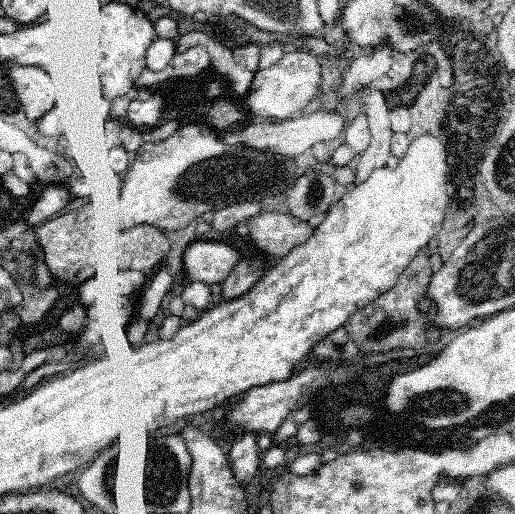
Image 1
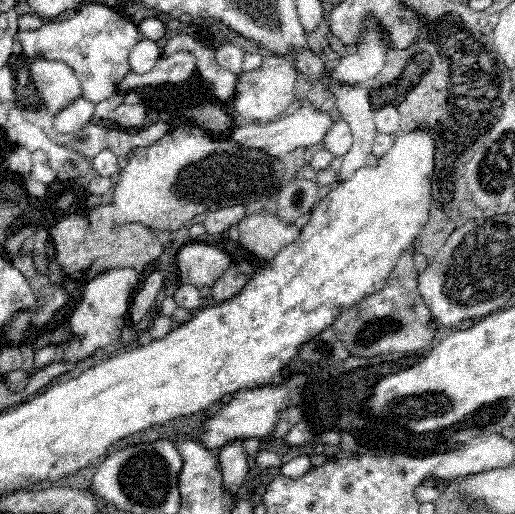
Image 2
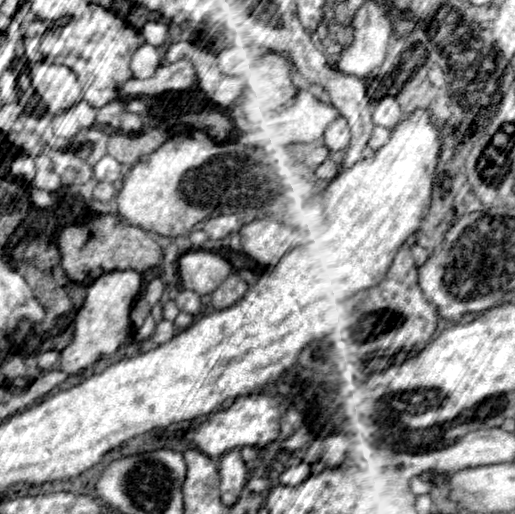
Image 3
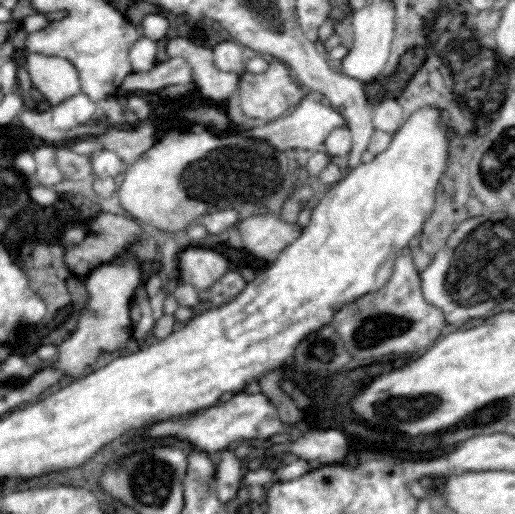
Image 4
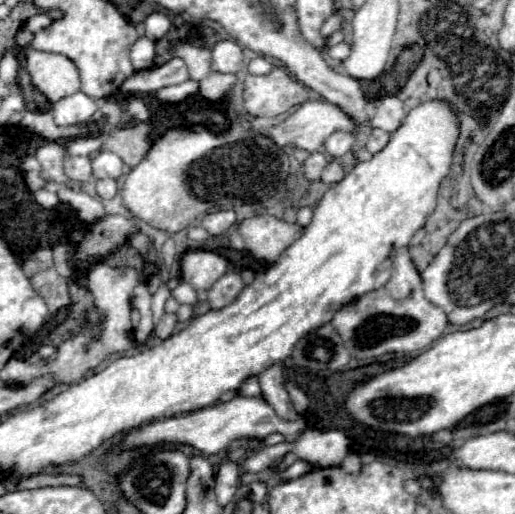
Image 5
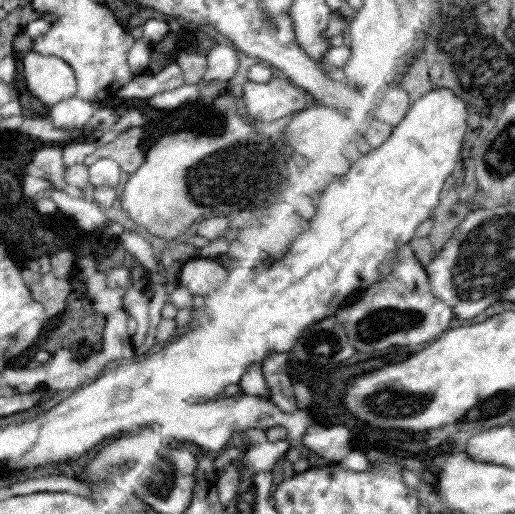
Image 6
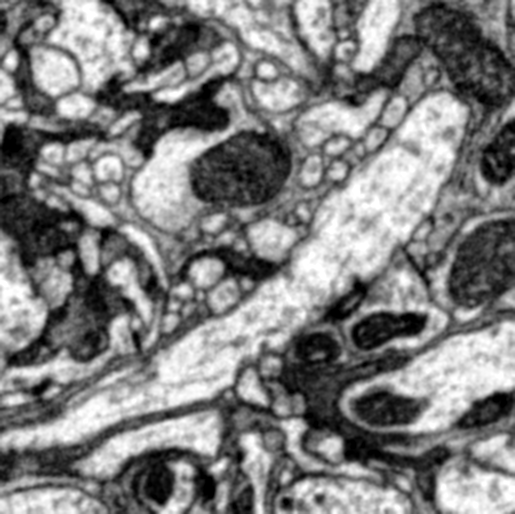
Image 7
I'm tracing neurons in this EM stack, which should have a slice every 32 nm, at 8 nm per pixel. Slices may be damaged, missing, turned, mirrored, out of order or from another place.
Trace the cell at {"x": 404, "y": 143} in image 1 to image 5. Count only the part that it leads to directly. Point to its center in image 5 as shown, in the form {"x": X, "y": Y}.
{"x": 378, "y": 140}

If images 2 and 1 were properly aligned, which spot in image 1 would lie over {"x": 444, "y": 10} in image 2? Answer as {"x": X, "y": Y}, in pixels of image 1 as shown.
{"x": 447, "y": 10}

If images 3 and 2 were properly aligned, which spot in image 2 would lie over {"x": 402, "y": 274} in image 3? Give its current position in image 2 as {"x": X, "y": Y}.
{"x": 403, "y": 280}

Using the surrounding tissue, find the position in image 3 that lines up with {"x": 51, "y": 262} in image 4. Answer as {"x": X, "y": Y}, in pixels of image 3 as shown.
{"x": 52, "y": 268}

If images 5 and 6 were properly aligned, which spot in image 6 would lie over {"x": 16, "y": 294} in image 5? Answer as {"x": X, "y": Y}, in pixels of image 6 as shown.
{"x": 12, "y": 300}

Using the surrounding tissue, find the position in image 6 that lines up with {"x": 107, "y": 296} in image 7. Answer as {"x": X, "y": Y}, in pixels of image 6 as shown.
{"x": 103, "y": 302}

